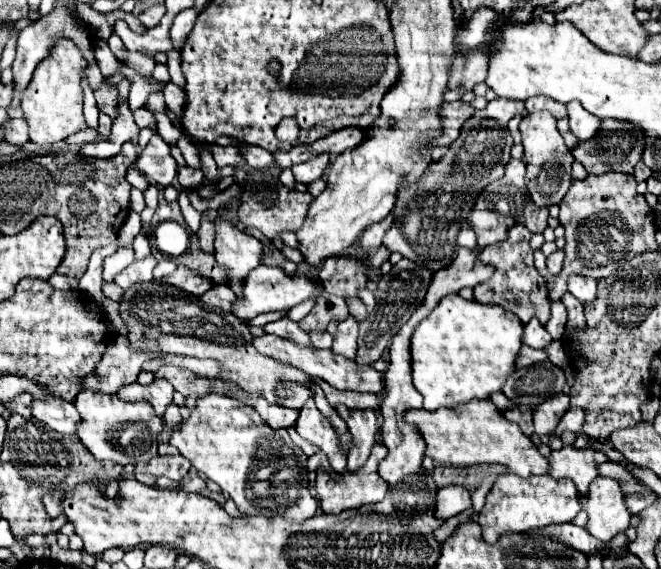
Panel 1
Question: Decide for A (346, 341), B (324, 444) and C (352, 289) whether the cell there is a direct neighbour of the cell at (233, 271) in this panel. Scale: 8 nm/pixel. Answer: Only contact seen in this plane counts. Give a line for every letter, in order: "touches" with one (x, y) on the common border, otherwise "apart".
A: apart
B: apart
C: apart

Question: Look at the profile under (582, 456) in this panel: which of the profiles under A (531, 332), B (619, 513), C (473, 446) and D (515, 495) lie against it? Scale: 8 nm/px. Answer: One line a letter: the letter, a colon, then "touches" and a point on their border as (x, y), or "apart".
A: apart
B: touches (588, 486)
C: touches (550, 464)
D: touches (569, 479)

